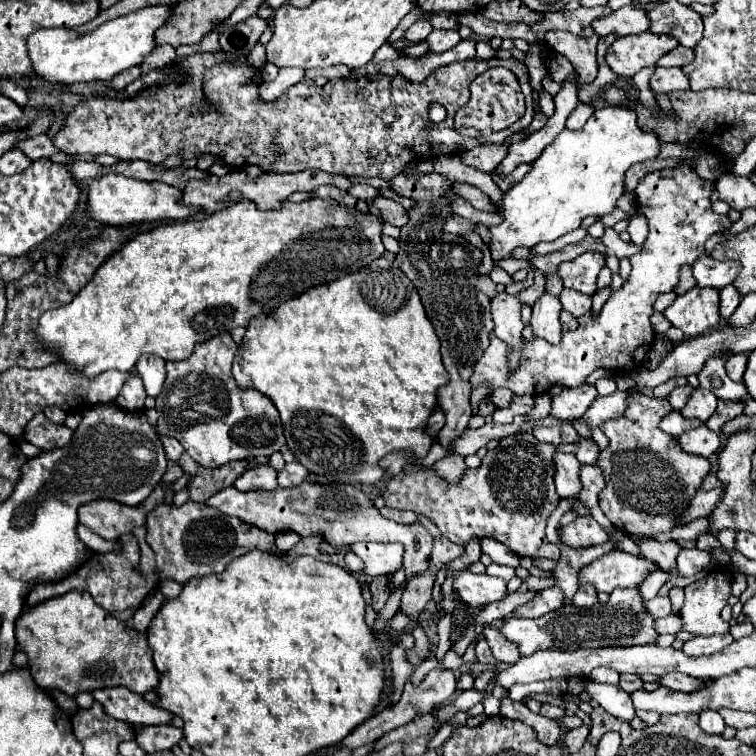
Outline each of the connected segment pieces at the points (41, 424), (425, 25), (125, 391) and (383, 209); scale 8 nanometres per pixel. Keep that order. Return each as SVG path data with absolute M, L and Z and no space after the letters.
M40 412L24 426L24 438L26 438L26 442L34 444L40 450L54 450L54 448L66 446L70 442L72 430L66 426L60 426L60 424L52 424Z
M418 20L418 22L414 22L414 24L404 32L402 40L408 42L408 44L418 44L418 42L426 40L426 36L428 36L430 32L432 32L430 22L428 22L428 20Z
M134 374L124 382L116 398L116 404L120 404L124 410L144 410L144 400L146 400L146 390L142 378Z
M378 196L378 198L374 198L374 204L378 206L384 222L388 222L392 226L398 226L398 228L402 228L408 222L408 212L400 202L384 198L384 196Z

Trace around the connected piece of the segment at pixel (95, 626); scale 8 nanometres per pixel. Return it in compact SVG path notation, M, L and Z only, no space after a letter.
M68 592L60 598L50 598L48 602L40 602L32 608L26 608L16 618L16 646L28 656L28 670L40 688L56 688L68 696L108 686L126 686L132 692L144 694L148 690L154 690L158 682L146 634L142 636L134 628L126 628L116 618L108 616L104 608L92 602L92 596L88 592Z

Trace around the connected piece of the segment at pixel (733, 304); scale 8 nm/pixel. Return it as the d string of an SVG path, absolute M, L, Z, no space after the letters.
M724 286L720 290L720 316L724 320L728 320L734 314L734 310L738 308L740 300L742 300L742 296L734 286Z

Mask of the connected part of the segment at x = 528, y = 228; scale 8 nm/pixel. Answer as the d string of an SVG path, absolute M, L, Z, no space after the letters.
M606 106L594 110L594 114L580 130L560 132L558 138L544 148L542 156L530 164L532 170L520 182L516 182L504 192L498 204L498 214L502 216L502 222L488 228L490 230L488 248L492 252L492 260L494 262L504 260L520 246L532 248L538 242L552 242L564 236L566 232L576 230L584 218L612 212L616 200L624 194L624 172L636 162L656 158L658 150L660 150L660 140L656 138L656 134L642 132L636 124L636 114L620 106Z

